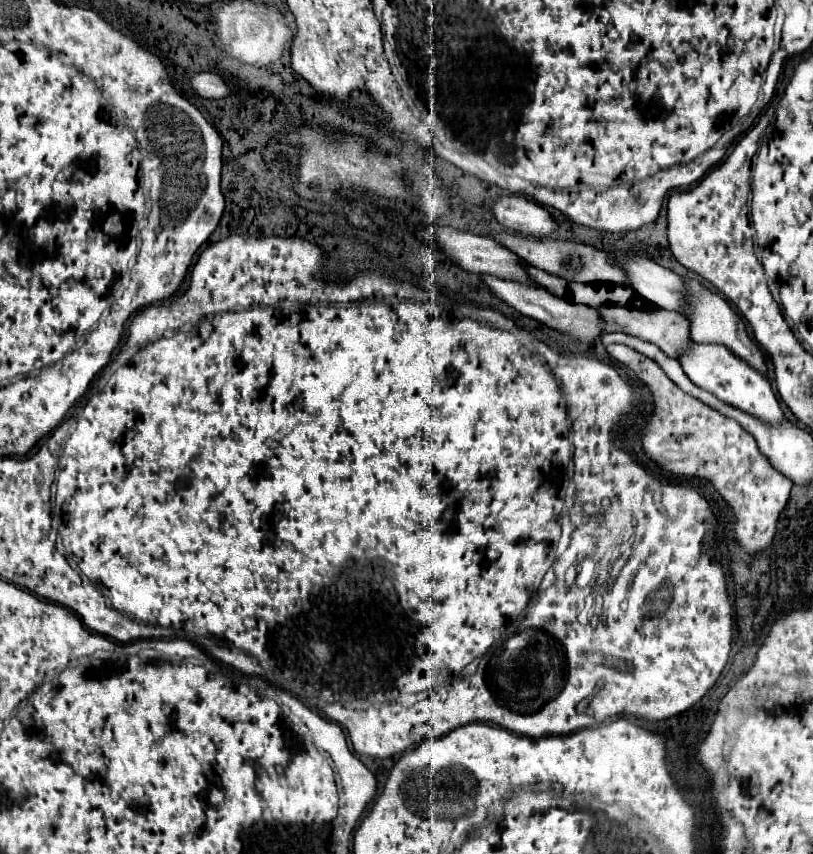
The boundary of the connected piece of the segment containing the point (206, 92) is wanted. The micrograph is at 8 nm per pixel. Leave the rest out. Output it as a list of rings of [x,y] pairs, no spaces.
[[[197,72],[189,78],[189,88],[193,92],[197,92],[199,96],[203,98],[225,98],[231,88],[217,76],[217,74],[211,74],[211,72]]]

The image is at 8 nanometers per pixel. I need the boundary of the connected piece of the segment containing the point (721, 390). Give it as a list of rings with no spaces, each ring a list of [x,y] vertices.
[[[689,342],[687,348],[683,348],[679,352],[679,362],[685,370],[685,374],[701,388],[713,392],[717,398],[725,400],[727,404],[755,414],[767,422],[779,422],[783,420],[783,410],[771,390],[769,380],[755,370],[751,364],[747,364],[745,360],[741,360],[739,356],[735,356],[729,348],[725,348],[723,344],[697,344],[697,342]]]

